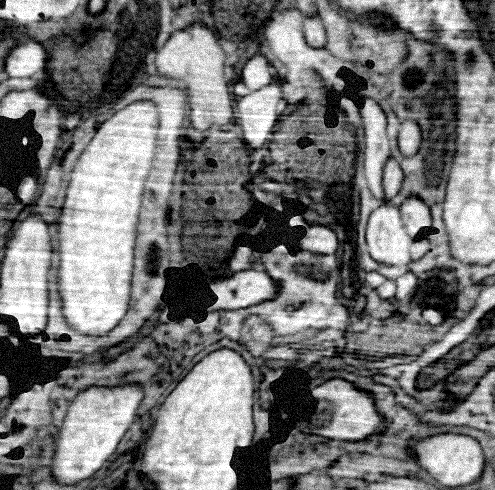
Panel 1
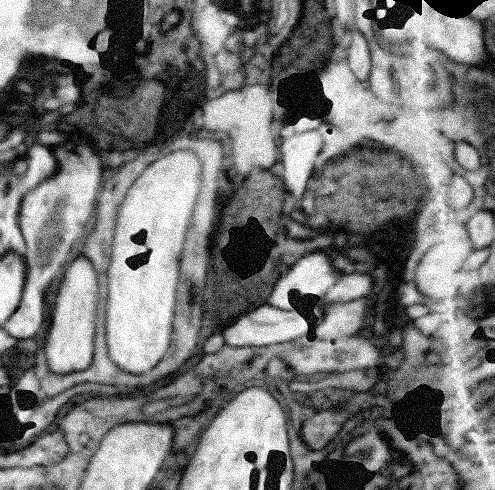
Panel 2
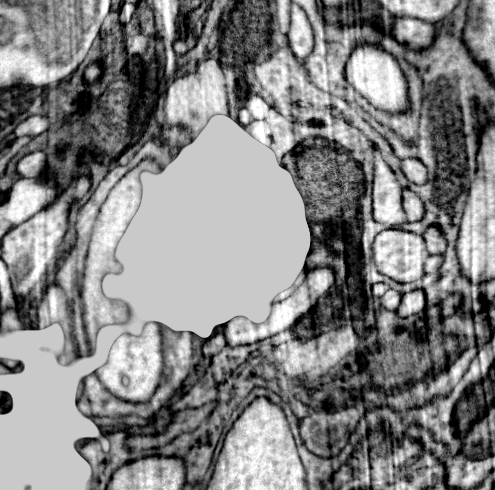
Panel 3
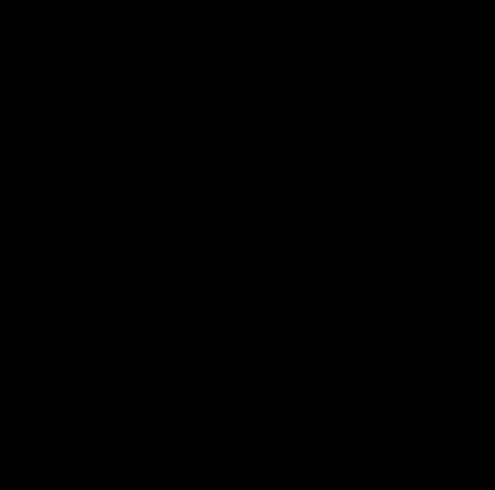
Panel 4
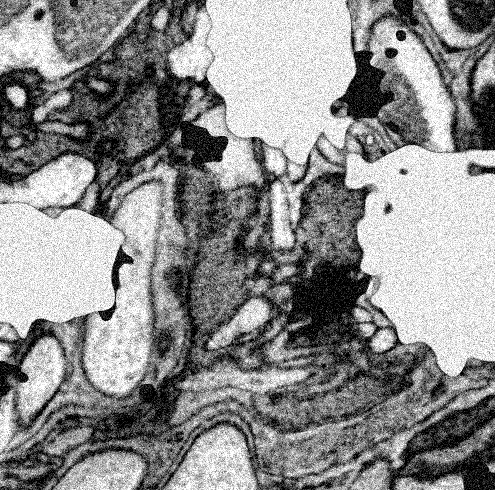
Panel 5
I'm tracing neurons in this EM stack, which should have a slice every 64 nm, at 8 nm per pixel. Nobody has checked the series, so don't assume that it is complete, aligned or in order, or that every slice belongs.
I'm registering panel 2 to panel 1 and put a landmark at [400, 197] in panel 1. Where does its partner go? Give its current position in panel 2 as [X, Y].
[469, 204]

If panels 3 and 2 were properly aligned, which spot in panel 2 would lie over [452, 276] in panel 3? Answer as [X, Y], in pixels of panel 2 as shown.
[483, 281]

